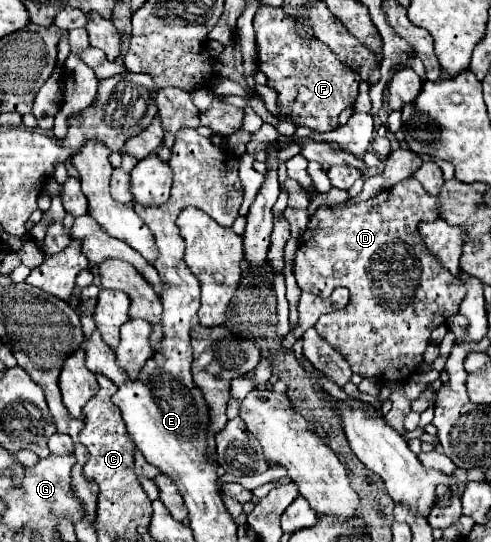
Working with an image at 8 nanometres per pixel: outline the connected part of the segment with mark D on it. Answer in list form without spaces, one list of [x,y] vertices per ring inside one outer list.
[[[414,177],[346,209],[322,205],[310,217],[308,229],[302,233],[300,247],[296,251],[296,283],[302,291],[310,291],[320,297],[328,297],[336,287],[346,287],[350,291],[350,303],[342,311],[322,315],[316,323],[316,331],[348,359],[354,373],[362,377],[378,377],[382,383],[406,381],[420,369],[432,329],[458,313],[458,305],[466,295],[466,289],[462,289],[462,283],[426,251],[418,237],[418,225],[422,221],[438,218],[438,197],[426,195],[424,187],[418,185]]]

